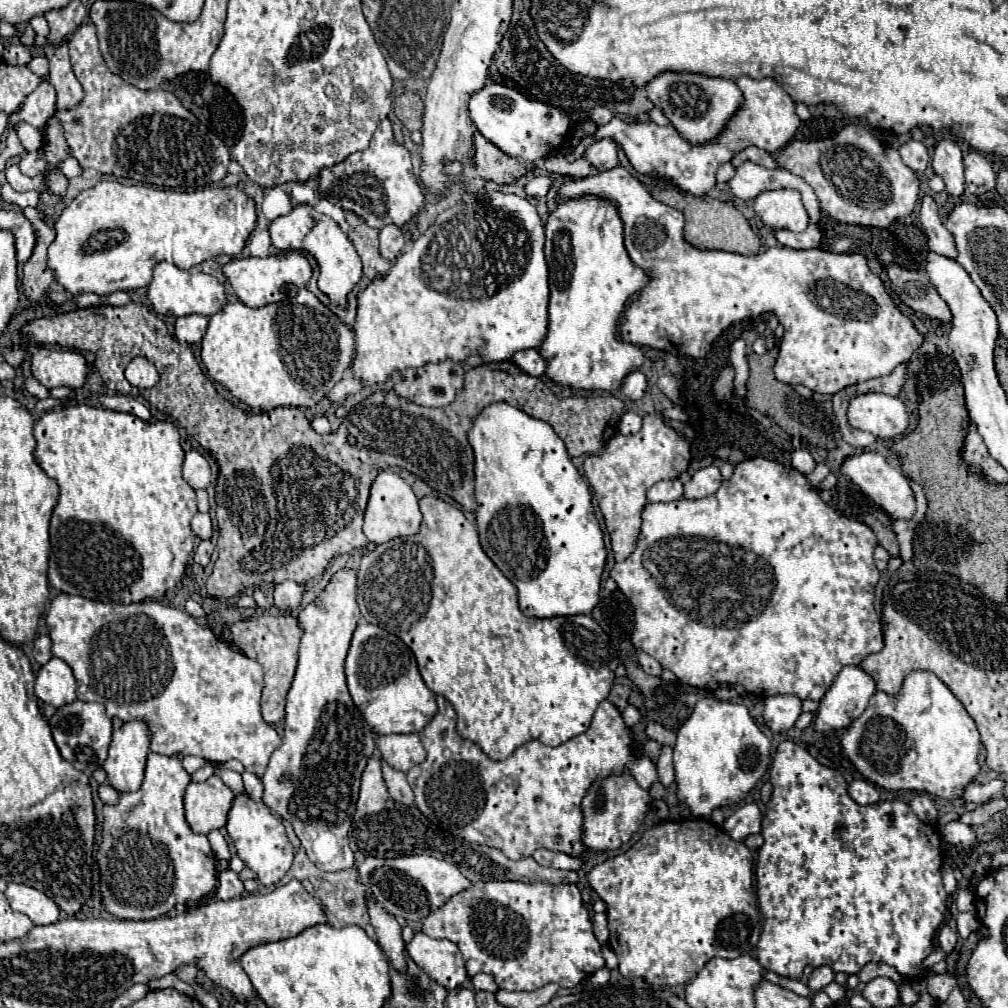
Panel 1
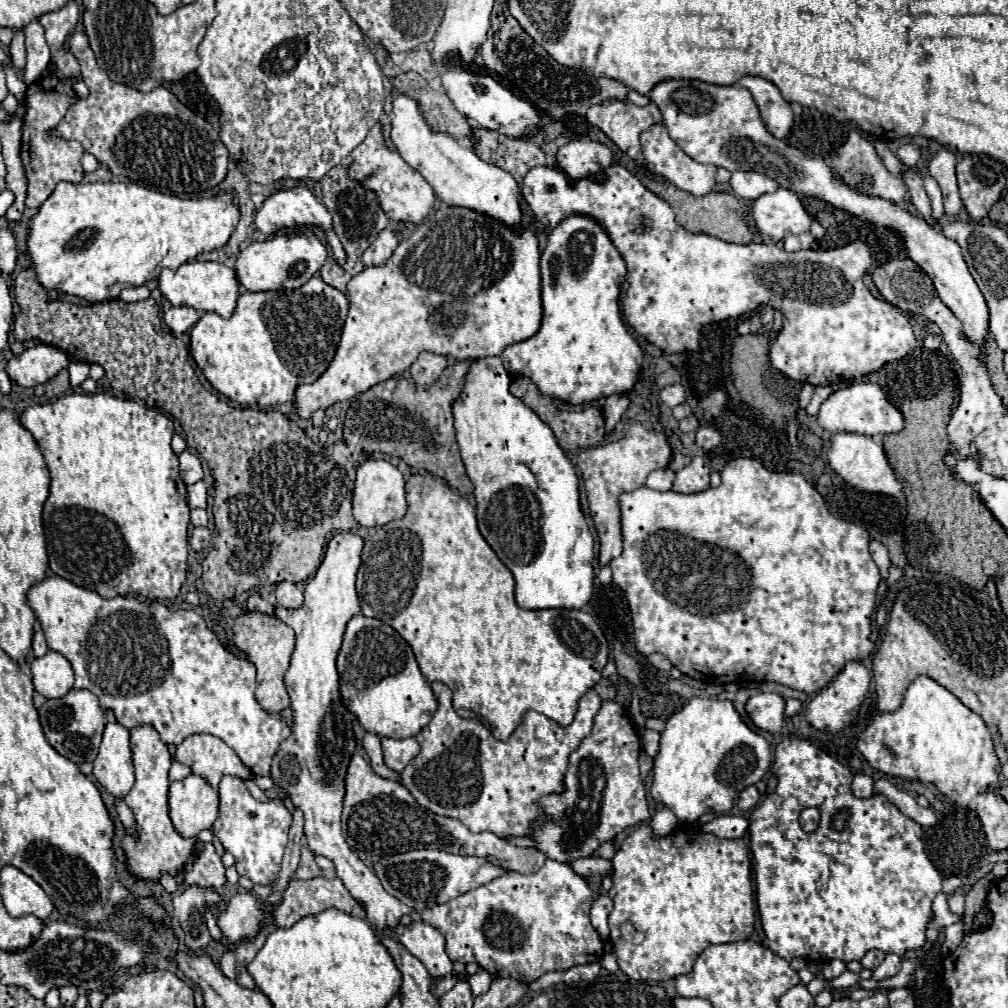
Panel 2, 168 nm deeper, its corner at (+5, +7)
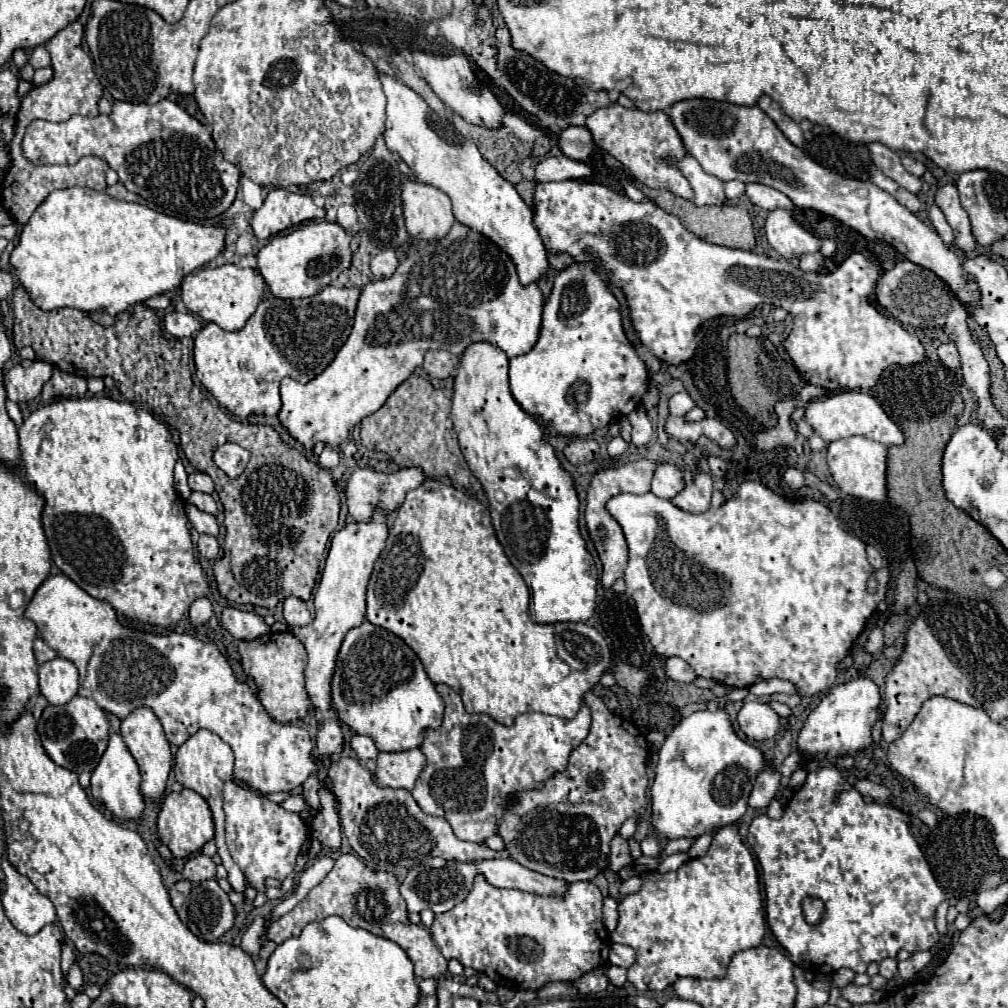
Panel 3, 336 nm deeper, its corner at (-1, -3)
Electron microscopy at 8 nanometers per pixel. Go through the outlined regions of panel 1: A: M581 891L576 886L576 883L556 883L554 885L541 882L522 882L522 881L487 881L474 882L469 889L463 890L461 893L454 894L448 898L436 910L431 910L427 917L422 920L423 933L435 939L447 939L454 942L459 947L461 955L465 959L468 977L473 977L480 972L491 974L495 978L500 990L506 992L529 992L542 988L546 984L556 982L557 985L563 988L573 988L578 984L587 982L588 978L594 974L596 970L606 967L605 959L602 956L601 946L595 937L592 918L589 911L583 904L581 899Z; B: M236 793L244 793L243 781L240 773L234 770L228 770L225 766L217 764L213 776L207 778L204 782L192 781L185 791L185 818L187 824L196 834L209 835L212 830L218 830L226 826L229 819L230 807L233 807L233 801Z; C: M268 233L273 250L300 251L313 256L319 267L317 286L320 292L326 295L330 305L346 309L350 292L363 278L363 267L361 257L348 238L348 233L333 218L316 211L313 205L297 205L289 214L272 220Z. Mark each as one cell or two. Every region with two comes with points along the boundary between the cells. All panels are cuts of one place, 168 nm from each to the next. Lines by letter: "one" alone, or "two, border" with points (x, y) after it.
A: one
B: two, border (216, 773), (226, 785), (236, 792)
C: one

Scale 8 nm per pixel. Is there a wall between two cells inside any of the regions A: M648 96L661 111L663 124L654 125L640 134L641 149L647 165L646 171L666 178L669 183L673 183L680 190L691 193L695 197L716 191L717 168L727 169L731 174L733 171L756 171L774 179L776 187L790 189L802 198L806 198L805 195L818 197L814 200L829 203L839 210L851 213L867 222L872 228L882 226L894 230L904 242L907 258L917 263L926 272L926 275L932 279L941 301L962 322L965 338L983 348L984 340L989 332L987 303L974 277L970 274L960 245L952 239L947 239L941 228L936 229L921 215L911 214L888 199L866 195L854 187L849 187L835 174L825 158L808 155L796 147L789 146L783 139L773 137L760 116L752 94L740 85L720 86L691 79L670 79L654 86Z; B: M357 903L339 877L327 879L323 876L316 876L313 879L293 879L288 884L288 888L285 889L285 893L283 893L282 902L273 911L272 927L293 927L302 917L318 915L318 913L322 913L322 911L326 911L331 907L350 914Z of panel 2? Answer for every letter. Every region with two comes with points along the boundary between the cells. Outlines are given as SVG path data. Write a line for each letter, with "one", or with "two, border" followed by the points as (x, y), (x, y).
A: two, border (663, 123), (669, 136), (690, 157), (698, 162), (712, 164), (716, 168)
B: one

